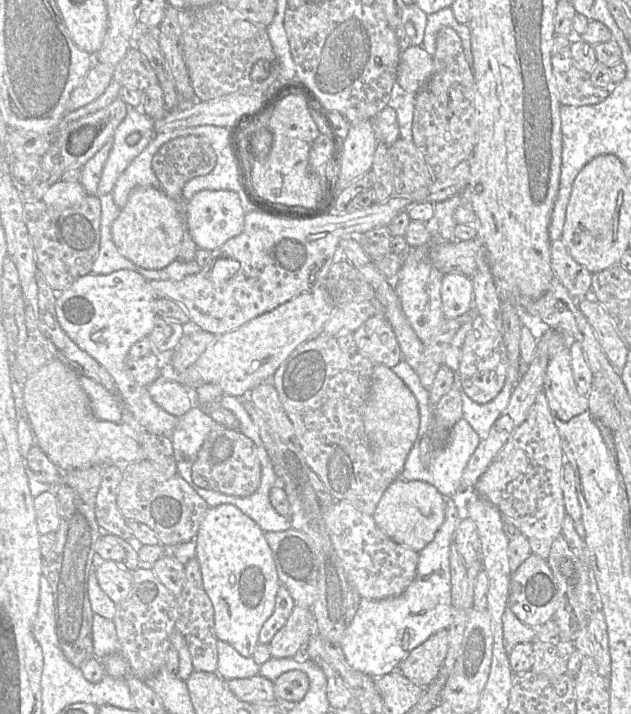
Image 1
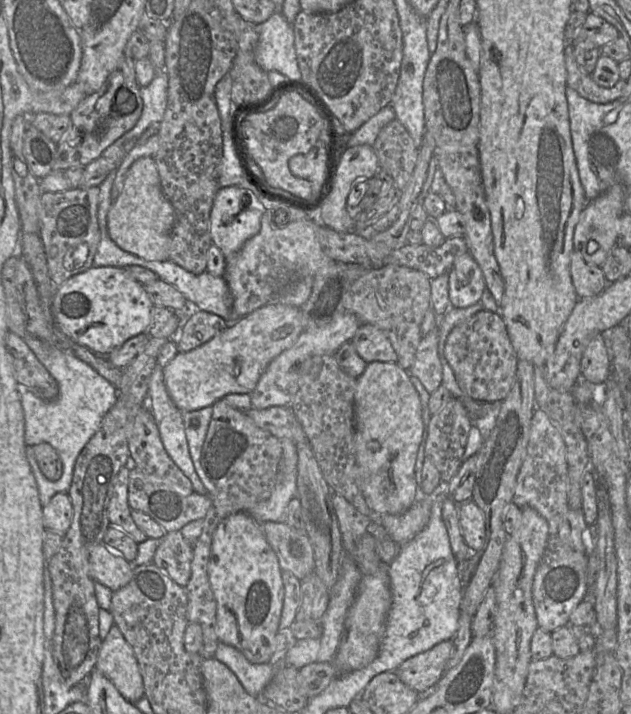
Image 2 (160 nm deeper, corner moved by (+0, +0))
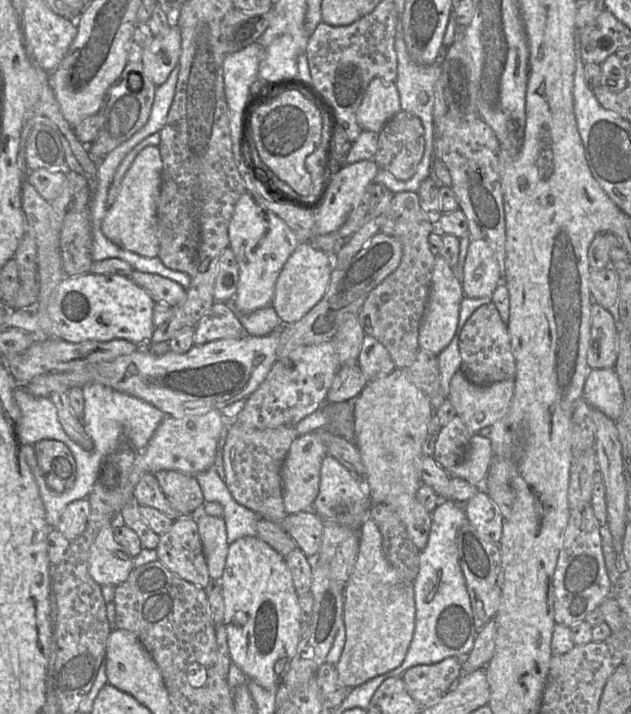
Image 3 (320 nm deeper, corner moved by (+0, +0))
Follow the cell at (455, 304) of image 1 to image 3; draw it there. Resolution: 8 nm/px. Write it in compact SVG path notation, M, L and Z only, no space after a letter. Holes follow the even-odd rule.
M471 240L463 264L462 287L469 298L491 297L496 287L503 282L499 264L493 248L485 240Z

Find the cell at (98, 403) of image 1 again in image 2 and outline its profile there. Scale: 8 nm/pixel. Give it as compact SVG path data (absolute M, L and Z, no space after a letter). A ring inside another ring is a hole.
M25 335L24 340L56 380L59 389L58 396L53 400L46 400L31 389L22 389L20 394L25 421L26 458L38 486L40 503L45 506L56 493L68 492L77 457L99 429L106 413L115 405L118 390L90 365L55 343L41 341L32 335ZM43 442L50 444L61 458L63 471L57 481L47 479L36 461L32 446Z

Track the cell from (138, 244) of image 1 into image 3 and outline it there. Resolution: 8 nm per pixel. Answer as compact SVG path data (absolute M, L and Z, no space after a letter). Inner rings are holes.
M147 146L133 160L126 172L114 203L108 207L101 231L113 243L144 257L156 257L159 240L156 234L157 200L162 184L162 159L158 146Z

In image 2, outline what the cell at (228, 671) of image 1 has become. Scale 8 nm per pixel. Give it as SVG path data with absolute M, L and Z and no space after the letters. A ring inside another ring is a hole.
M218 642L214 658L229 667L245 691L253 697L261 696L262 691L275 673L275 668L271 662L252 663L240 650L222 642Z

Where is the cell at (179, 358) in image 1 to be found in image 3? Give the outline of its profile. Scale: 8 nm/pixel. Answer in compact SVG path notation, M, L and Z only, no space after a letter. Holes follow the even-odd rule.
M215 300L195 325L193 342L203 345L217 339L240 339L247 335L236 311L226 302Z

